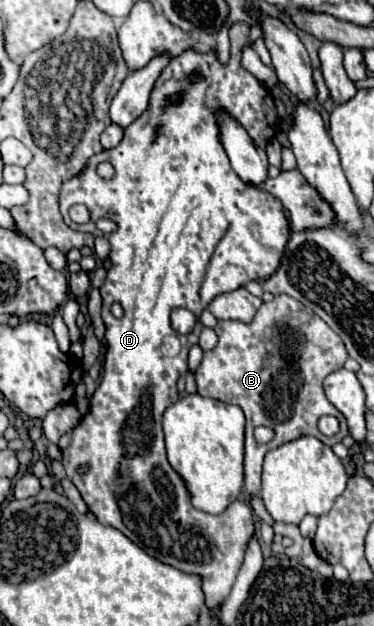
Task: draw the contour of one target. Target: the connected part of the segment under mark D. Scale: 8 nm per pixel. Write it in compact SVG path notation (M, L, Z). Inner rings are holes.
M235 22L229 26L231 58L227 64L221 64L217 60L215 50L207 54L185 50L181 56L171 60L171 64L163 70L163 76L159 76L159 80L155 83L147 110L125 128L125 136L119 142L119 146L95 154L87 162L81 174L77 174L75 178L63 184L61 196L59 196L61 214L73 230L91 232L93 236L99 236L99 230L95 228L95 222L99 218L109 218L117 224L117 230L111 236L109 234L105 236L111 244L111 254L109 254L111 268L101 286L103 322L105 322L105 340L107 340L103 374L95 390L95 396L91 400L89 412L83 416L81 424L73 430L71 446L63 450L63 466L65 466L67 478L77 486L83 500L89 504L91 512L97 516L101 524L109 524L117 528L131 542L141 546L149 556L157 558L159 562L169 564L187 574L201 576L205 604L209 610L221 606L221 602L229 596L233 588L237 572L243 564L243 552L247 548L251 534L255 532L253 512L241 500L235 500L223 514L217 514L217 516L199 512L193 508L191 494L185 486L185 480L167 462L161 418L165 408L171 406L177 396L177 378L187 370L187 352L193 344L197 344L199 334L203 330L203 324L199 322L199 316L203 312L201 300L207 306L219 294L237 290L251 280L269 278L279 268L279 260L283 256L283 250L287 246L289 232L291 232L283 204L275 200L275 196L265 194L263 190L251 188L243 184L239 176L235 176L235 172L231 170L229 158L225 154L225 148L221 144L217 122L215 122L217 112L223 110L231 114L255 144L263 149L275 136L275 130L277 130L275 100L271 92L251 72L247 72L241 66L241 50L249 38L249 30L251 26L245 22ZM101 162L113 164L115 176L111 180L103 180L97 174L97 164ZM73 204L85 204L89 208L91 218L87 224L75 224L69 218L69 208ZM113 302L121 302L125 310L125 316L121 320L115 318L109 310ZM173 308L187 308L197 316L197 326L191 334L181 336L171 328L169 314ZM171 338L177 338L181 344L181 350L177 352L177 356L165 354L165 342ZM81 464L89 464L89 472L85 476L77 474L77 466Z

